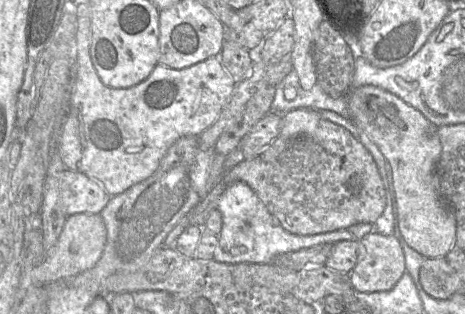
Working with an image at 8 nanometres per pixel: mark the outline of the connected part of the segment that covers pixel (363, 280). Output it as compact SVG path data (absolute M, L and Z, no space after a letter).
M373 230L359 240L358 261L349 279L355 291L388 291L404 272L405 258L398 239Z

